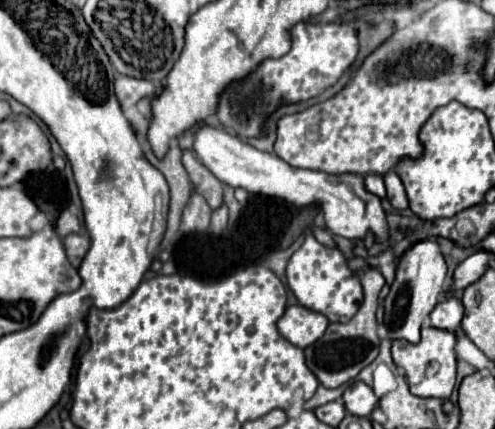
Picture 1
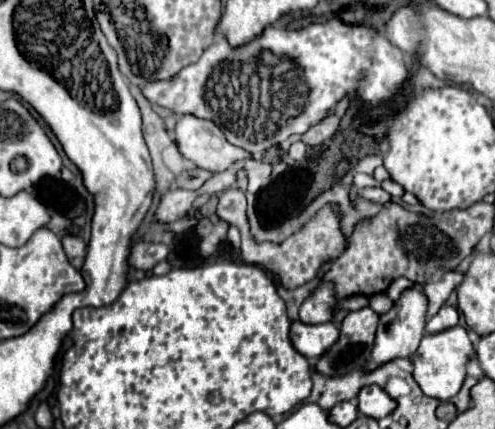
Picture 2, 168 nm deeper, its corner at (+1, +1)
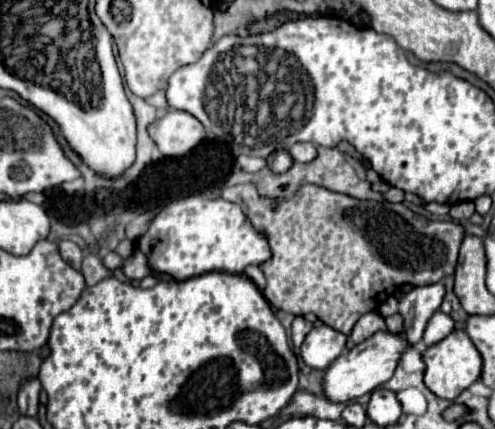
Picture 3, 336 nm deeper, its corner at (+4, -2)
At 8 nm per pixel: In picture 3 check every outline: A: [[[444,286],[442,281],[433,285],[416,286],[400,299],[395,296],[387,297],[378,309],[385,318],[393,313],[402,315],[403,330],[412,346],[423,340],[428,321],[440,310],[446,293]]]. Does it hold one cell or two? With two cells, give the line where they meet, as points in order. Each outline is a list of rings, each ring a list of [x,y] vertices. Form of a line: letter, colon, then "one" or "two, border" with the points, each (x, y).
A: one

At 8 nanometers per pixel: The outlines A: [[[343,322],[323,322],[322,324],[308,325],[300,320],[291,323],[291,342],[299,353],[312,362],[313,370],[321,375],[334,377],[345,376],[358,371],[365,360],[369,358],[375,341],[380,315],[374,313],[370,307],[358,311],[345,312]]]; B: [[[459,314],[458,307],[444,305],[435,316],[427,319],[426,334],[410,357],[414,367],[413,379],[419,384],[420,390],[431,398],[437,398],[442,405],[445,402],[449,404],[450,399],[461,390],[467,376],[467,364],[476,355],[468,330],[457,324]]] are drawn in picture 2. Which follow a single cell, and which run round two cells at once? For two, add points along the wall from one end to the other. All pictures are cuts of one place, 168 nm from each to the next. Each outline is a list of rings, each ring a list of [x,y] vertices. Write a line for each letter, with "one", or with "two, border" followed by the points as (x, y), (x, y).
A: two, border (338, 323), (339, 334), (336, 340), (326, 352), (312, 362)
B: two, border (458, 325), (453, 325), (441, 331), (426, 333)

